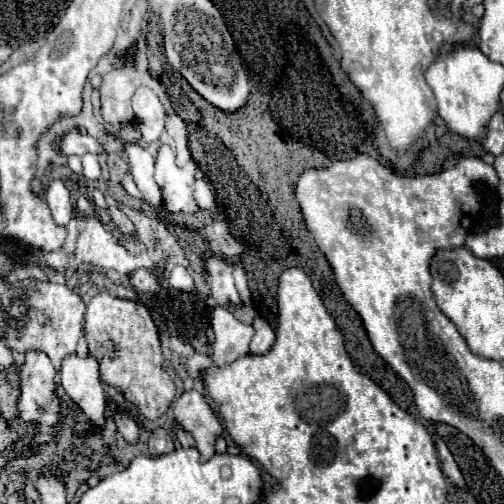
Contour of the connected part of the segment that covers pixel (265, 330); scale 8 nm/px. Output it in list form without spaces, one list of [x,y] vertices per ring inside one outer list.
[[[256,316],[252,326],[254,326],[256,334],[254,334],[252,344],[250,344],[250,354],[266,354],[272,348],[274,340],[276,340],[276,334],[270,328],[270,324],[264,318],[260,318],[260,316]]]

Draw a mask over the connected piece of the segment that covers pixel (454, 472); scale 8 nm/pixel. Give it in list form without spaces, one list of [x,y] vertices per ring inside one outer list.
[[[438,438],[438,440],[436,440],[436,448],[438,448],[438,456],[440,456],[440,464],[442,464],[442,472],[450,478],[450,482],[452,482],[454,486],[464,488],[462,472],[460,472],[460,468],[456,466],[456,462],[454,462],[454,458],[452,458],[450,450],[446,448],[444,440],[440,440],[440,438]]]

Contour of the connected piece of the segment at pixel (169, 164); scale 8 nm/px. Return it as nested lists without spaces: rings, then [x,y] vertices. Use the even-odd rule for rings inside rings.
[[[164,144],[156,154],[156,172],[154,178],[162,192],[162,208],[164,212],[176,214],[194,214],[198,212],[198,204],[194,200],[194,174],[198,166],[178,168],[174,162],[174,150]]]

